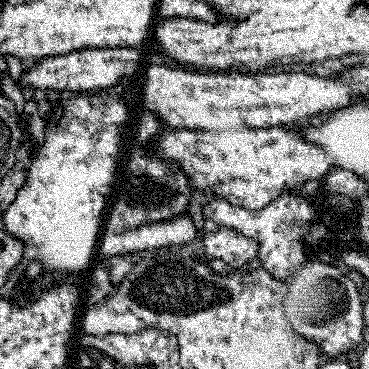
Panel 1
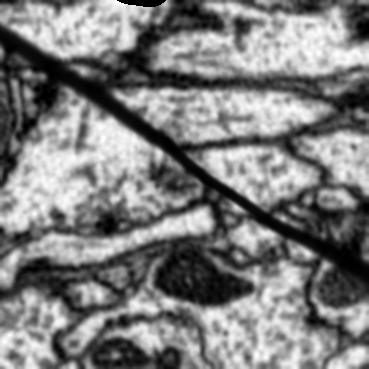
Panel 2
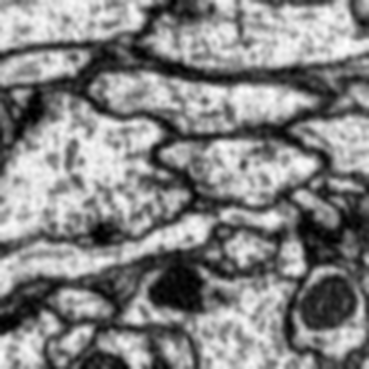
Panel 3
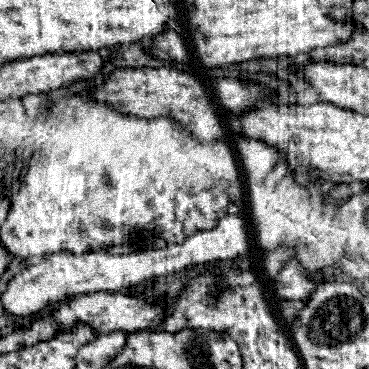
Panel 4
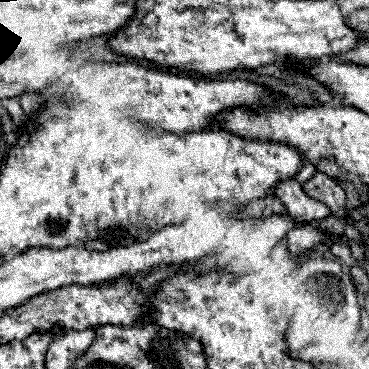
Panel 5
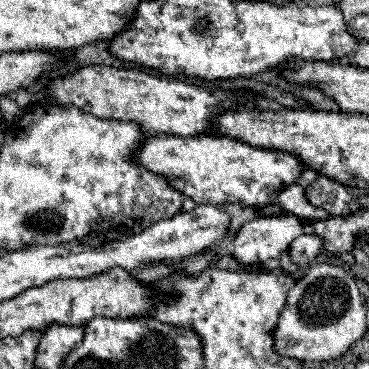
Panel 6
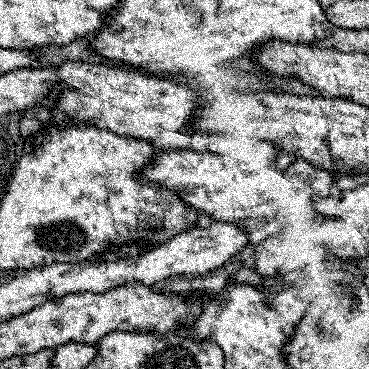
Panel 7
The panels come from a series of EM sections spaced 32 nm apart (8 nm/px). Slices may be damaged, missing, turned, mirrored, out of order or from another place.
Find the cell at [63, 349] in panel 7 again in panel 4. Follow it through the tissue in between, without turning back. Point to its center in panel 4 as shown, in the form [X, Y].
[92, 359]

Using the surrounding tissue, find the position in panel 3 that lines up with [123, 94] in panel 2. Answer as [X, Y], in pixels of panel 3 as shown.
[137, 76]

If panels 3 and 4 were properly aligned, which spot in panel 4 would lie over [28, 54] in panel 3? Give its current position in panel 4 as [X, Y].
[38, 60]

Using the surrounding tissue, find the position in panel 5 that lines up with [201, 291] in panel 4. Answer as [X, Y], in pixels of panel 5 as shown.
[164, 290]

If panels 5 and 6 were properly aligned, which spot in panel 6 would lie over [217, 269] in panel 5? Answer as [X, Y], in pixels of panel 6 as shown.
[210, 265]

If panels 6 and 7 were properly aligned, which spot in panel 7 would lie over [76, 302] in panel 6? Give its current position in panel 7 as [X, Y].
[94, 317]

